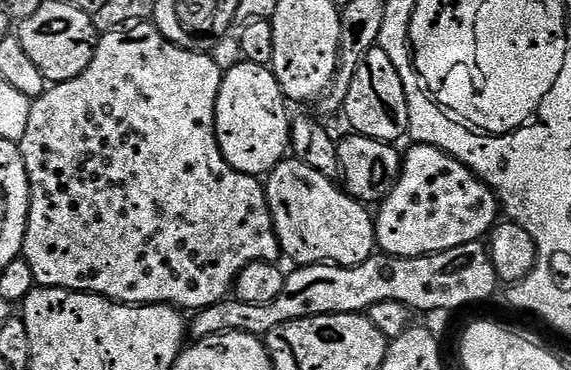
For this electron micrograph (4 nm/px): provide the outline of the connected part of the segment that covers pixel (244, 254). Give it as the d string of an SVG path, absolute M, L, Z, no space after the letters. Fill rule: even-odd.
M138 22L116 32L104 33L98 39L91 62L83 74L46 87L45 93L30 103L27 130L19 147L29 179L29 221L23 258L27 266L31 266L31 274L35 274L35 285L92 292L94 296L104 296L119 304L169 304L178 310L200 310L226 299L234 291L237 275L249 264L282 259L264 183L256 176L232 168L227 158L223 158L217 141L215 106L222 75L223 71L215 64L212 55L180 48L161 33L156 23Z

